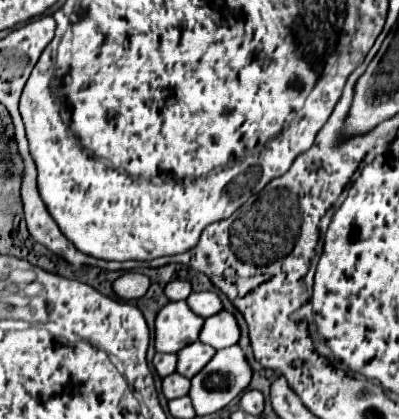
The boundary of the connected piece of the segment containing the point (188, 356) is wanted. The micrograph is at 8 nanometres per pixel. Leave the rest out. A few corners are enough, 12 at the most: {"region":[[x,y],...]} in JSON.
{"region":[[194,342],[176,354],[176,372],[192,378],[216,350]]}

